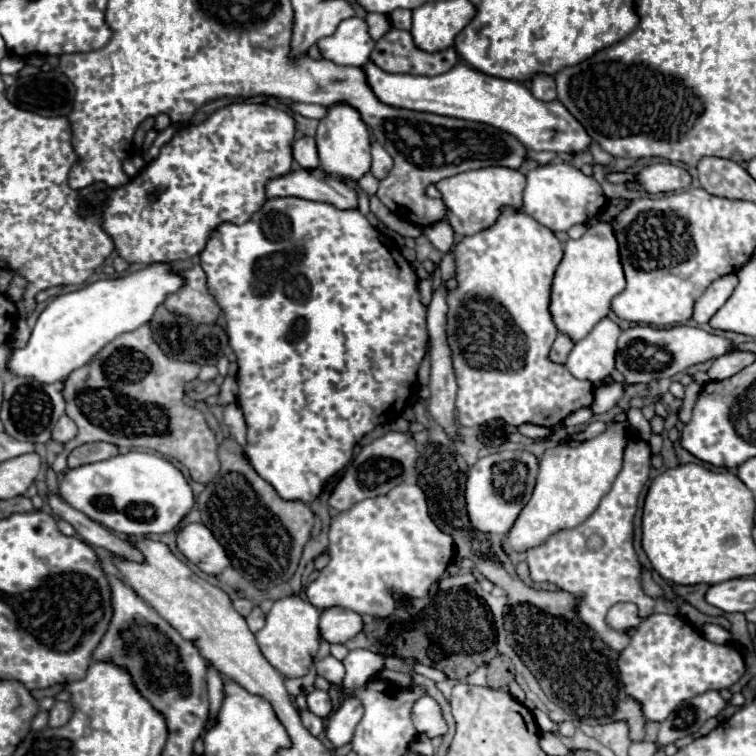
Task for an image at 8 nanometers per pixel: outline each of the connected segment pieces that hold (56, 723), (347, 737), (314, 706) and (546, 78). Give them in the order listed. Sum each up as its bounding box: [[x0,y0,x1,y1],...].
[[50,702,72,728],[326,696,364,748],[306,690,332,718],[530,74,556,102]]

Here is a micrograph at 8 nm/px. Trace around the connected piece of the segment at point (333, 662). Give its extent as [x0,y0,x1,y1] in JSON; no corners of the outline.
[316,656,344,686]

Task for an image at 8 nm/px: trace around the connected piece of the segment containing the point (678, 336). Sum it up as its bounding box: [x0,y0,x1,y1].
[616,326,732,384]

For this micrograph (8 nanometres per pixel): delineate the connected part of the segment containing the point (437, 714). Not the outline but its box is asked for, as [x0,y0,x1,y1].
[412,696,448,738]

